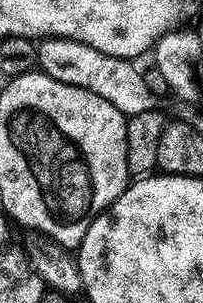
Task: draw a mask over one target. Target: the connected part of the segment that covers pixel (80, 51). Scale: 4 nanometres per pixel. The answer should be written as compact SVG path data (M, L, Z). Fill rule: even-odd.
M48 39L38 44L40 70L65 84L77 85L78 88L89 89L99 97L105 98L111 105L116 105L119 112L128 117L141 112L154 111L160 108L169 111L175 105L172 96L164 96L159 104L159 97L150 91L143 78L143 72L132 60L111 57L101 53L83 42L72 39Z

